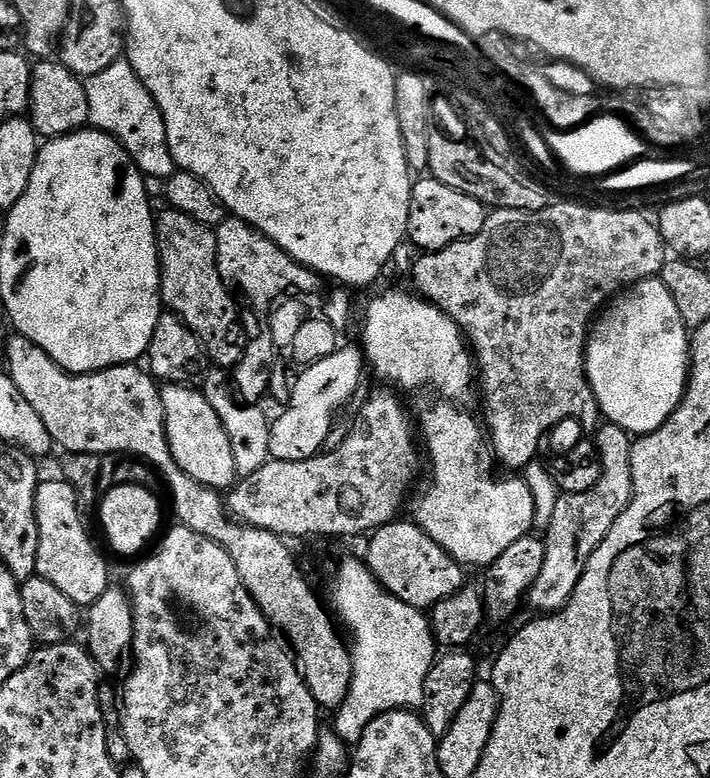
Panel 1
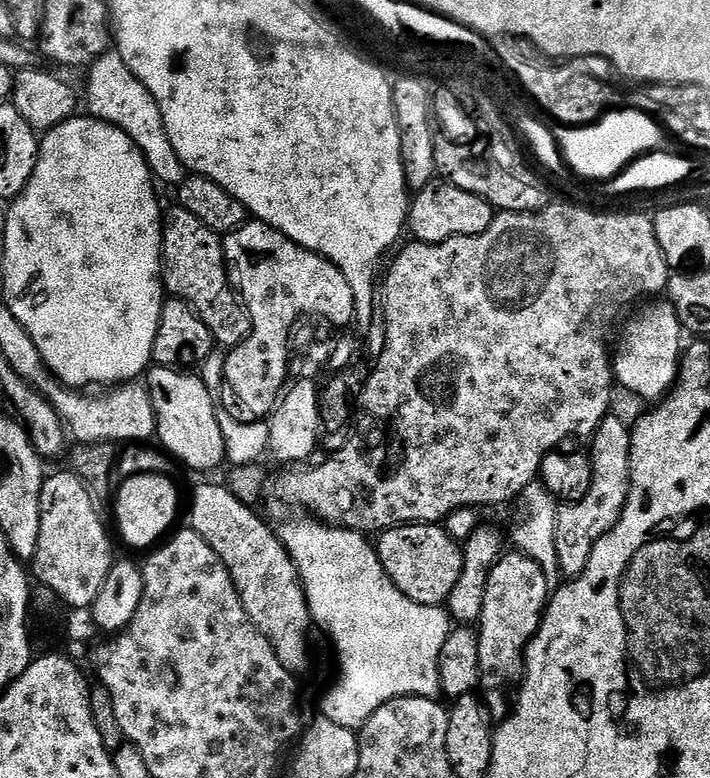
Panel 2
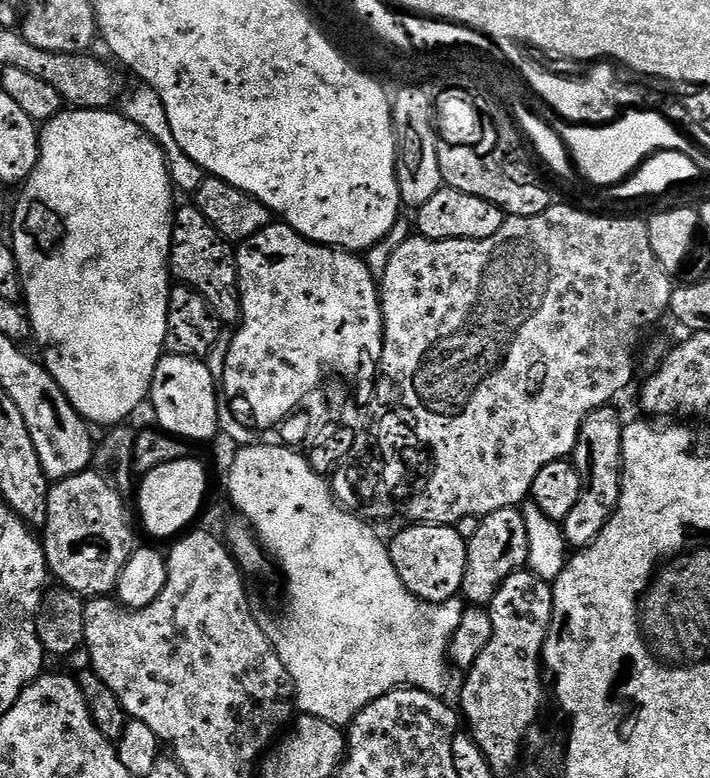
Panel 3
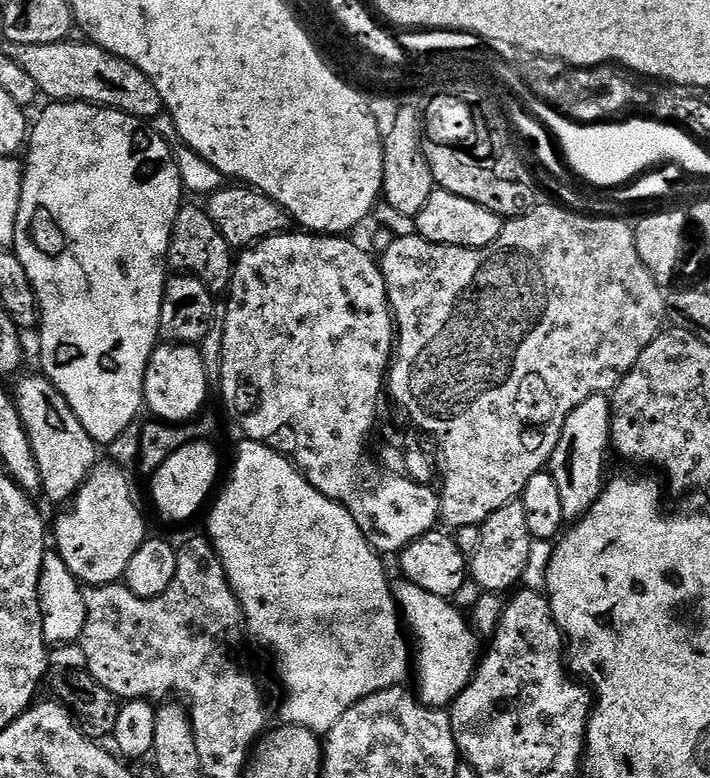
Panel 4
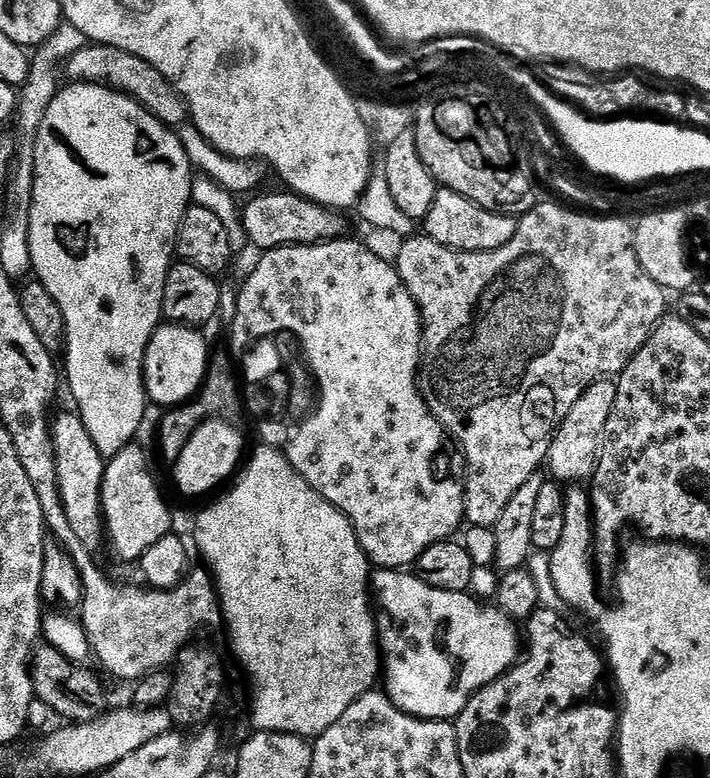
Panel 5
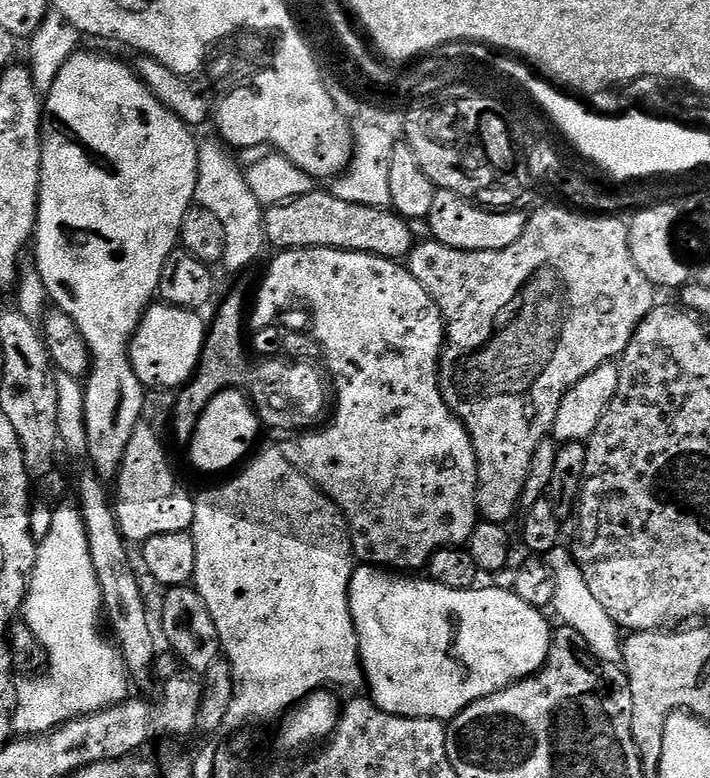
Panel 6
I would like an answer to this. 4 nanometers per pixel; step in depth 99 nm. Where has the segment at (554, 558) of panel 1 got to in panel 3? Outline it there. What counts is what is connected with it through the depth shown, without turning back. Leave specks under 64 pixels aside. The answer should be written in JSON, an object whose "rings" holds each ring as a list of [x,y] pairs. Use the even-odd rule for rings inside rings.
{"rings":[[[605,406],[596,409],[580,424],[576,438],[576,448],[571,461],[580,475],[580,501],[566,514],[562,522],[564,539],[573,549],[588,547],[598,538],[598,534],[612,517],[620,497],[622,463],[620,464],[620,416],[615,407]]]}

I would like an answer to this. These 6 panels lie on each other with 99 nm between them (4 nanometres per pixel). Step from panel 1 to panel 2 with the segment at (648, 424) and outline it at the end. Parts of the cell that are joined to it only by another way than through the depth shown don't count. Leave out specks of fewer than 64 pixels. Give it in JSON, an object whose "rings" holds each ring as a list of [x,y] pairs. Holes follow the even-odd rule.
{"rings":[[[648,302],[624,328],[620,345],[614,348],[614,380],[628,392],[644,400],[660,402],[677,383],[682,355],[682,329],[678,314],[667,302]],[[648,304],[648,305],[647,305]]]}

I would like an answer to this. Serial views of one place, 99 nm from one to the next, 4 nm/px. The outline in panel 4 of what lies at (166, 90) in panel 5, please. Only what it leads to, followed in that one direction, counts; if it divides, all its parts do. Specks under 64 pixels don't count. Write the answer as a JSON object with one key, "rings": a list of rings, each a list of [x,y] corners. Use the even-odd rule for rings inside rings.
{"rings":[[[76,39],[61,40],[58,44],[8,44],[6,51],[22,70],[26,70],[26,74],[30,74],[30,78],[34,78],[34,86],[38,86],[45,97],[48,95],[49,101],[99,104],[102,108],[113,108],[145,122],[155,121],[165,111],[158,86],[154,86],[138,66],[94,43]]]}

